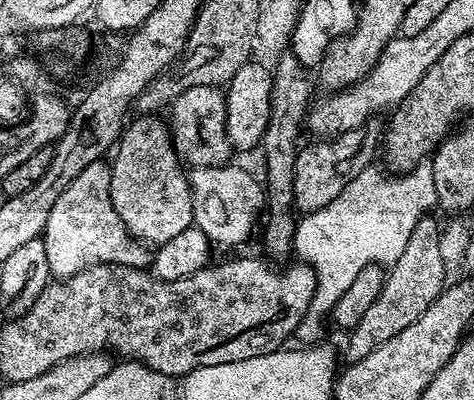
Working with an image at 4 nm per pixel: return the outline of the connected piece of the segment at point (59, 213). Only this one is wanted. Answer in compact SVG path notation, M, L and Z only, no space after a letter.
M103 160L93 162L60 193L59 200L52 205L42 240L53 278L70 278L92 264L120 264L143 269L151 264L151 252L137 240L128 239L126 228L113 209L109 194L110 179L109 166Z

